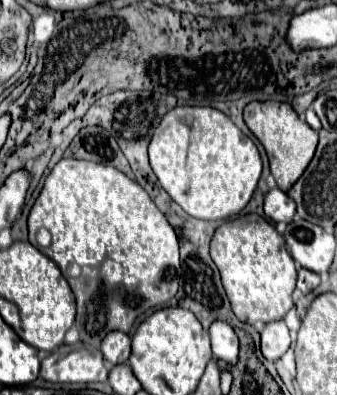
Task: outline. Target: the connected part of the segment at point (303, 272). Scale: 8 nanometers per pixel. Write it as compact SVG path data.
M298 267L298 289L302 293L310 293L320 285L320 275L314 271L308 271L304 267Z

